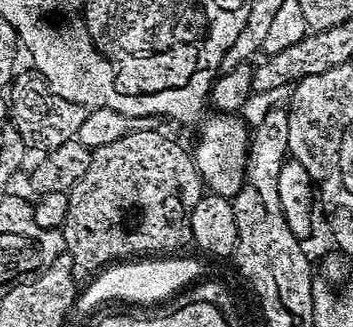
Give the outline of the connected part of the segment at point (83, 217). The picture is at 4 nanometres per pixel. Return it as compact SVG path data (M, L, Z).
M158 128L131 129L125 136L104 143L104 146L96 145L92 149L89 172L85 172L85 176L71 187L67 195L69 212L65 212L61 227L66 253L73 260L75 277L79 280L83 280L86 274L94 275L132 256L182 251L179 249L191 242L193 208L197 208L197 200L201 200L205 193L205 183L199 175L199 165L195 163L192 151L174 142L169 135L162 134Z

